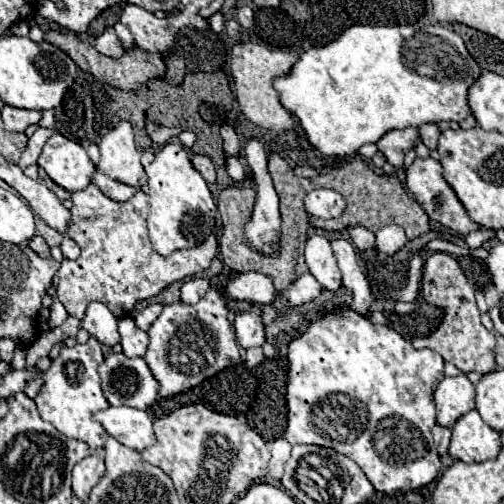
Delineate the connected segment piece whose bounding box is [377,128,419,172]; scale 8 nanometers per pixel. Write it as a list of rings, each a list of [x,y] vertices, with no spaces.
[[[401,128],[401,130],[389,130],[379,142],[377,142],[377,148],[379,152],[385,154],[387,162],[399,170],[403,170],[403,158],[405,158],[405,152],[409,148],[415,146],[419,138],[419,132],[417,128]]]

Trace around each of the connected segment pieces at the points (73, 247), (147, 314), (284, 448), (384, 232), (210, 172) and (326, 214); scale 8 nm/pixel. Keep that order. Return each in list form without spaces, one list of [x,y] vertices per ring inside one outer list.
[[[65,236],[63,238],[63,242],[61,242],[61,252],[63,252],[63,256],[65,258],[69,258],[69,260],[77,260],[79,258],[79,246],[69,238],[69,236]]]
[[[151,304],[151,306],[147,306],[145,310],[141,310],[137,316],[135,316],[135,324],[137,324],[137,328],[141,328],[141,330],[149,330],[149,326],[159,318],[159,314],[161,314],[161,304]]]
[[[283,437],[278,438],[271,446],[271,460],[269,460],[269,474],[277,480],[284,474],[284,465],[291,456],[292,446]]]
[[[389,224],[389,226],[383,226],[375,232],[375,248],[379,252],[385,252],[385,254],[395,254],[397,250],[401,250],[407,242],[407,236],[405,236],[405,230],[397,224]]]
[[[193,154],[193,156],[191,156],[191,162],[193,162],[193,166],[201,172],[201,176],[205,178],[205,182],[215,182],[215,168],[213,168],[213,162],[211,162],[207,156]]]
[[[313,190],[305,196],[305,210],[315,218],[339,218],[345,212],[345,198],[337,190]]]

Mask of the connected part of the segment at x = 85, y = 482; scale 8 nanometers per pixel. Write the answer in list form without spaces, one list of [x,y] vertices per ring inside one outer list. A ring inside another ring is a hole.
[[[95,454],[77,462],[73,468],[73,492],[75,492],[75,496],[81,498],[83,502],[87,502],[91,488],[101,480],[103,472],[105,472],[105,464]]]

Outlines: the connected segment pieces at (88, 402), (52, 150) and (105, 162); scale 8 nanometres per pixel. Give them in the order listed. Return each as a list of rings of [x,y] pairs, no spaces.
[[[89,338],[87,344],[75,344],[67,346],[61,344],[59,356],[51,362],[51,368],[45,372],[45,384],[41,392],[35,396],[35,402],[39,406],[39,414],[45,422],[51,422],[61,434],[83,440],[91,448],[105,446],[107,432],[101,424],[93,420],[93,414],[99,410],[105,410],[109,404],[103,398],[101,392],[101,380],[97,374],[97,366],[103,362],[101,344],[95,338]]]
[[[59,132],[47,140],[37,164],[55,184],[71,194],[87,188],[91,184],[91,174],[95,172],[95,164],[85,148],[67,140]]]
[[[123,120],[111,128],[99,142],[99,150],[101,160],[97,166],[109,178],[133,188],[143,188],[147,184],[147,174],[139,162],[141,152],[135,146],[133,128],[129,122]]]

